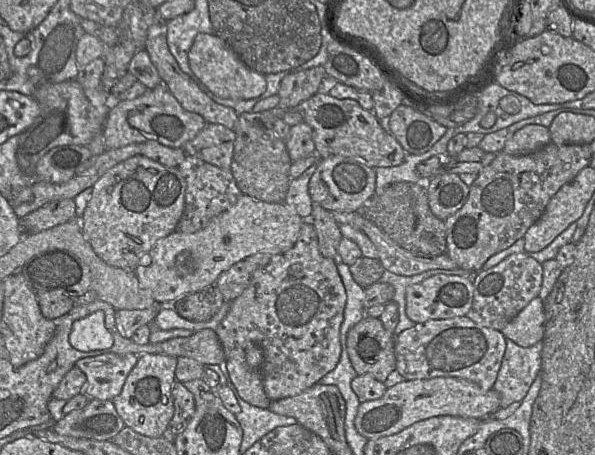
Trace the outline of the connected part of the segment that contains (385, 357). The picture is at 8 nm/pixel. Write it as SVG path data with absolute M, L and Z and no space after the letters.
M364 316L347 334L346 349L358 375L371 374L384 382L396 369L395 334L387 331L380 318Z

